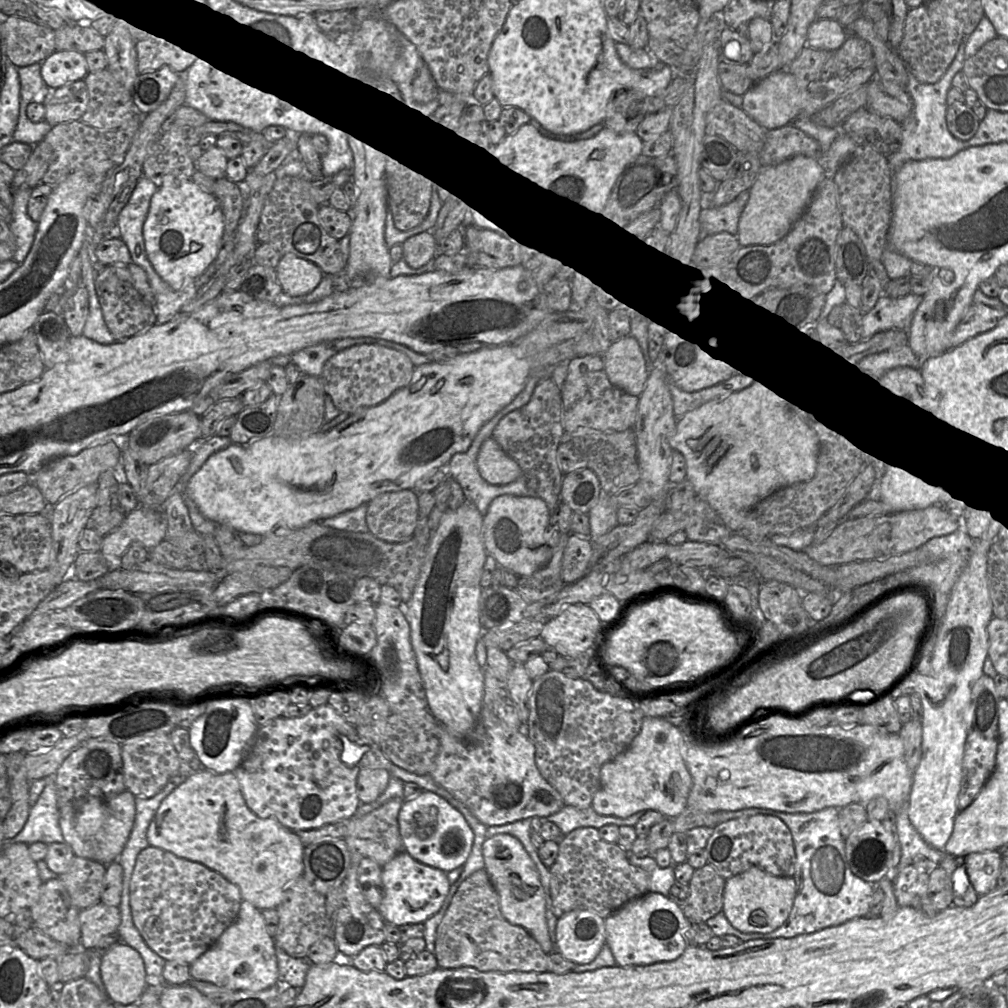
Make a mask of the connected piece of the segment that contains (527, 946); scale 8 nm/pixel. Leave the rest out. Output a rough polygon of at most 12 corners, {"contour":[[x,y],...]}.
{"contour":[[486,870],[438,925],[440,968],[547,972],[548,954],[507,921]]}

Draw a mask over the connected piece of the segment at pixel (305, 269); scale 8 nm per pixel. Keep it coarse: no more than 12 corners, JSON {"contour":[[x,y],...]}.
{"contour":[[285,254],[275,269],[283,293],[311,293],[324,276],[317,265]]}

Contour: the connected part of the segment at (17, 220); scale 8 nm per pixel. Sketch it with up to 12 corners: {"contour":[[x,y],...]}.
{"contour":[[32,188],[14,189],[9,227],[17,246],[27,257],[38,228],[27,211]]}

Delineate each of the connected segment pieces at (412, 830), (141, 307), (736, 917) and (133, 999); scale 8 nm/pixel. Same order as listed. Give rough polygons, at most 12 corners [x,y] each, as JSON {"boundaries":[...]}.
{"boundaries":[[[433,792],[405,798],[404,851],[444,872],[462,867],[474,835]],[[128,264],[106,266],[94,280],[116,342],[157,324],[133,286]],[[757,866],[726,880],[722,912],[744,933],[784,924],[793,876]],[[123,941],[102,957],[107,998],[137,1004],[147,986],[143,958]]]}

